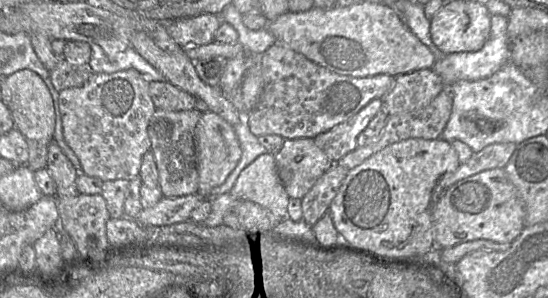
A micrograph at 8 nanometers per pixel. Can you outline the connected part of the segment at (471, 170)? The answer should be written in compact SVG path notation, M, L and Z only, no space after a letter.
M512 142L495 143L474 153L468 161L460 164L455 173L447 180L443 193L453 184L467 177L485 170L505 168L516 148L517 145Z

